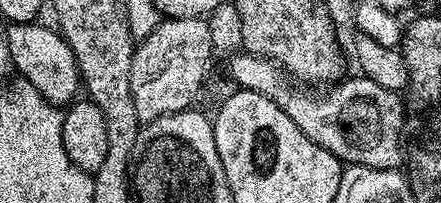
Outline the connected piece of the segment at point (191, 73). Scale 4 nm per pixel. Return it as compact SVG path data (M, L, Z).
M171 17L162 20L134 48L131 59L131 99L135 99L135 115L139 115L142 123L178 113L196 102L193 100L200 95L201 84L213 61L213 29L207 22L205 17Z

